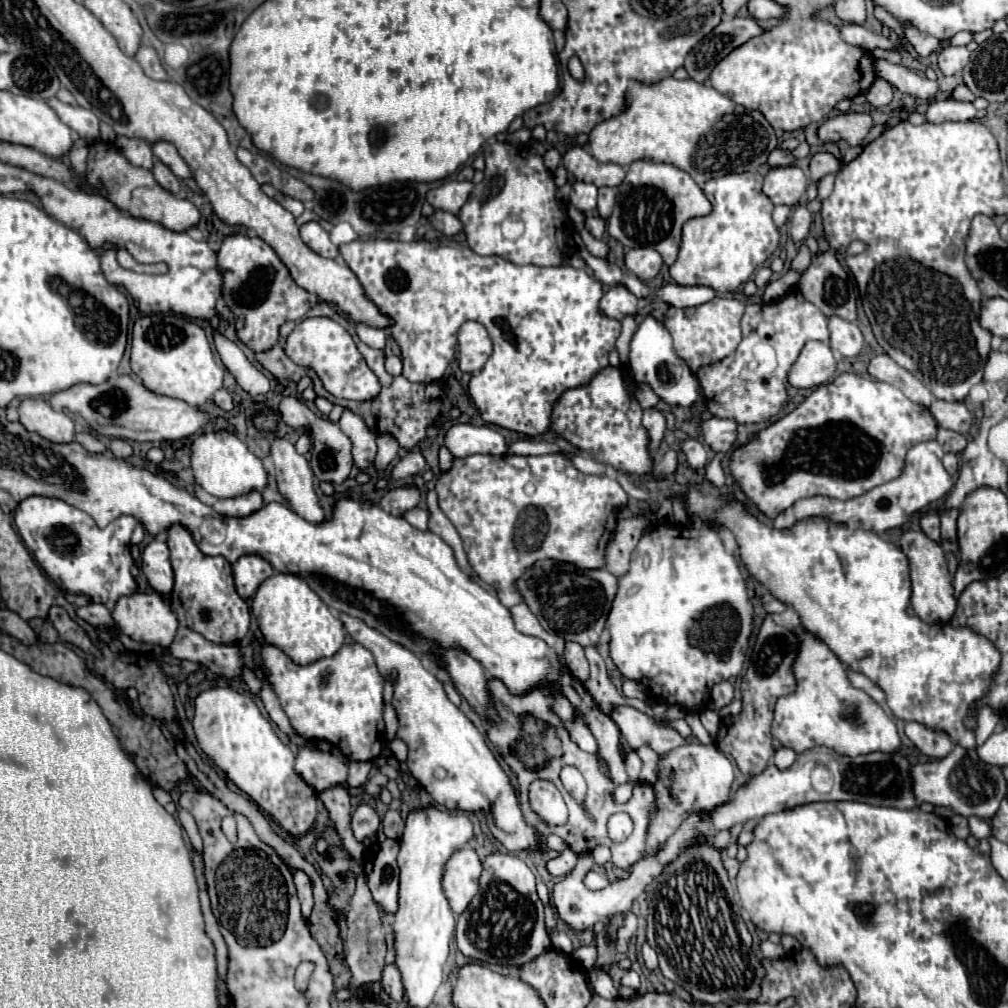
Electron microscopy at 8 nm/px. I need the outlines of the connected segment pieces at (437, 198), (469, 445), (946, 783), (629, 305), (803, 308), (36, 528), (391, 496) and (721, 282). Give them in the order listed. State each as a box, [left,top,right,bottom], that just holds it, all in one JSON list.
[[427,181,473,213],[445,423,509,457],[909,745,1005,819],[599,285,637,321],[697,289,829,423],[15,497,137,609],[381,487,421,517],[669,173,779,293]]

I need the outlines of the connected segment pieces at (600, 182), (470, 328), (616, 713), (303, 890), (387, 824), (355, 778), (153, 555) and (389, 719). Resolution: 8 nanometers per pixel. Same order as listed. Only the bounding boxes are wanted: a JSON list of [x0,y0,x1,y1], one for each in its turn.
[[563,147,625,187],[459,321,491,373],[611,705,687,755],[295,871,313,919],[381,811,405,839],[347,761,371,787],[141,539,173,595],[385,703,399,739]]

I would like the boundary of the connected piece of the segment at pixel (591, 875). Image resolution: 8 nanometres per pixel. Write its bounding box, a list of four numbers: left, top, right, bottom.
[585,871,609,889]

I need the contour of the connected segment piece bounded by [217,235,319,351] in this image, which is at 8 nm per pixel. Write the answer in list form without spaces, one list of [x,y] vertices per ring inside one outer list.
[[[255,235],[227,237],[217,253],[217,261],[223,273],[223,301],[235,315],[239,339],[251,351],[265,351],[277,345],[279,327],[285,321],[303,319],[303,315],[319,303],[319,297],[301,289],[277,253]]]

